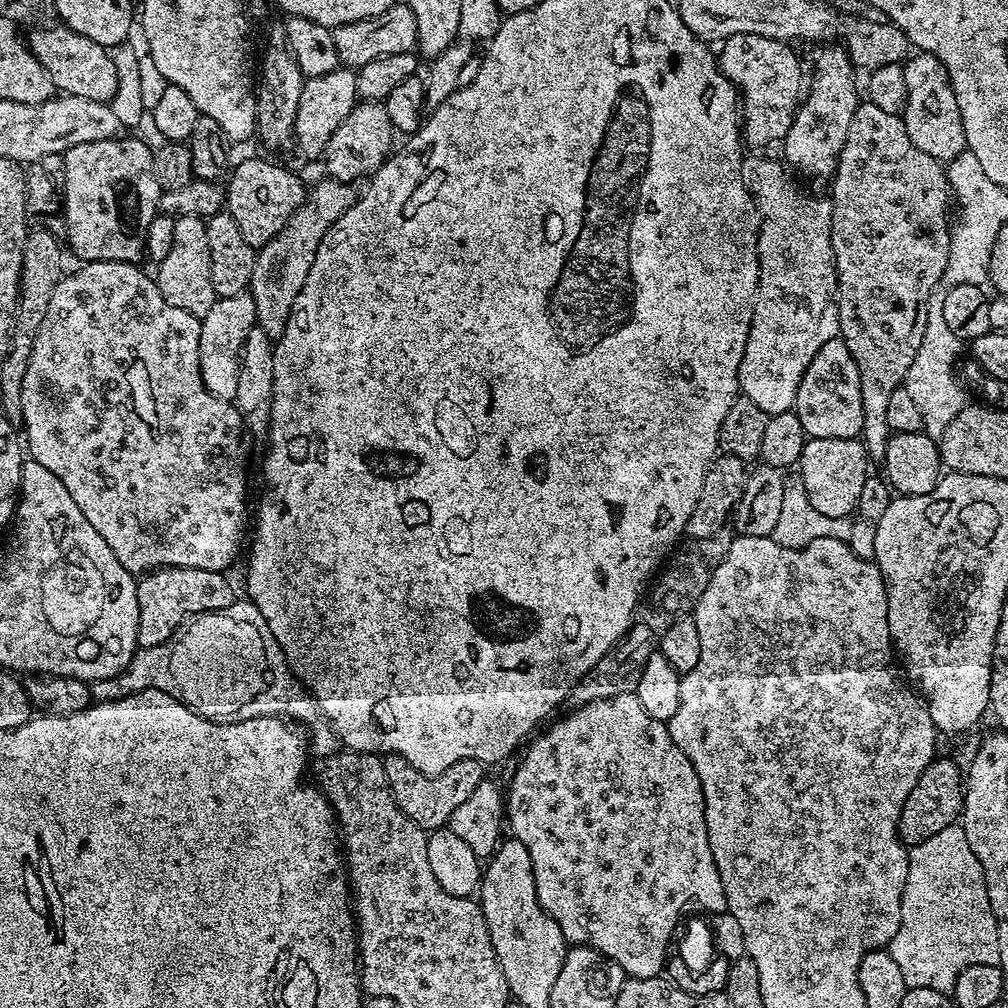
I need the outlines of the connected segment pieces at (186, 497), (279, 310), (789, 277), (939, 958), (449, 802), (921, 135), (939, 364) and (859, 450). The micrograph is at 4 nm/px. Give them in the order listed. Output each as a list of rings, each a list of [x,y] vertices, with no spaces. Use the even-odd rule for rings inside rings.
[[[90,260],[79,266],[81,268],[77,272],[69,271],[58,282],[58,286],[54,286],[54,294],[50,294],[50,306],[46,306],[46,318],[42,318],[42,326],[38,330],[38,334],[34,338],[34,346],[30,350],[30,362],[26,366],[26,374],[22,378],[20,405],[24,415],[22,432],[26,437],[27,455],[42,466],[46,466],[46,470],[50,470],[50,474],[55,474],[62,482],[62,486],[66,486],[66,490],[70,490],[70,498],[74,498],[74,502],[78,502],[78,510],[82,510],[82,513],[86,514],[87,521],[94,526],[94,530],[98,530],[98,534],[102,534],[102,538],[106,538],[106,543],[111,550],[114,550],[115,557],[129,572],[147,574],[155,572],[157,568],[193,568],[194,570],[224,572],[235,562],[236,555],[240,552],[240,539],[244,536],[244,511],[248,508],[248,460],[244,457],[244,444],[240,441],[240,419],[242,419],[240,409],[233,401],[215,396],[202,382],[202,374],[200,373],[201,317],[190,314],[186,310],[178,310],[178,306],[170,306],[170,302],[166,302],[166,298],[162,298],[155,279],[149,273],[147,276],[142,269],[136,268],[140,266],[135,263],[123,264],[113,260]]]
[[[324,178],[313,192],[311,189],[310,203],[297,211],[273,240],[258,249],[250,291],[256,306],[256,323],[269,338],[283,335],[294,302],[298,294],[302,294],[302,286],[306,286],[310,266],[314,266],[320,239],[330,231],[334,222],[338,222],[340,215],[355,204],[357,195],[353,185]]]
[[[776,160],[762,161],[760,169],[756,172],[756,177],[753,180],[751,177],[750,180],[750,188],[758,205],[758,231],[760,234],[758,238],[758,266],[760,267],[760,281],[756,291],[756,305],[752,308],[750,334],[746,338],[746,350],[742,354],[742,362],[740,363],[740,392],[746,398],[750,398],[750,402],[754,402],[754,406],[759,406],[768,417],[793,411],[796,395],[798,394],[798,382],[802,382],[802,374],[806,374],[806,366],[810,366],[814,354],[818,354],[818,350],[822,350],[822,346],[826,346],[826,342],[835,340],[840,335],[840,301],[836,290],[836,263],[834,262],[834,246],[832,245],[831,199],[827,195],[811,196],[810,193],[803,192],[800,188],[795,188],[788,181],[787,174],[784,173],[785,165],[781,164]]]
[[[959,823],[938,830],[938,834],[926,838],[926,842],[911,845],[906,890],[902,894],[902,922],[898,934],[894,934],[890,951],[909,988],[929,988],[945,994],[952,993],[964,968],[975,964],[999,964],[998,930],[988,901],[982,866],[978,858],[974,858],[974,850],[970,850],[970,842],[966,842],[966,830]],[[947,916],[960,916],[960,928],[951,924]]]
[[[388,754],[383,757],[383,761],[388,785],[396,804],[419,828],[425,830],[445,827],[454,810],[458,810],[458,806],[462,806],[462,802],[466,802],[466,798],[470,798],[470,794],[486,778],[485,765],[479,760],[459,760],[441,776],[422,774],[414,770],[414,766],[410,766],[410,762],[406,762],[406,758],[401,756]]]
[[[917,51],[907,57],[904,64],[906,74],[906,102],[902,119],[906,134],[918,150],[930,154],[930,158],[947,162],[958,158],[966,150],[966,134],[962,130],[962,114],[958,110],[958,98],[952,89],[948,72],[939,58],[929,52]]]
[[[934,298],[928,304],[928,317],[926,318],[926,334],[922,334],[922,346],[918,346],[918,355],[914,358],[914,366],[910,366],[910,374],[904,381],[906,390],[910,390],[910,398],[922,413],[923,432],[931,440],[939,441],[944,435],[946,426],[957,418],[966,405],[964,388],[956,377],[956,359],[960,356],[962,342],[950,326],[946,326],[943,299]]]
[[[808,438],[804,441],[798,475],[802,486],[806,486],[806,498],[814,510],[826,514],[826,518],[851,517],[856,512],[862,486],[870,474],[868,451],[859,439]]]

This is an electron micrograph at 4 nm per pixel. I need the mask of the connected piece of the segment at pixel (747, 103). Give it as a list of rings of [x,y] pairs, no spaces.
[[[734,34],[719,48],[720,71],[736,88],[742,105],[743,143],[749,149],[764,148],[767,144],[779,145],[796,121],[796,111],[800,109],[802,89],[806,84],[806,72],[804,76],[800,60],[792,49],[795,47],[762,34]]]

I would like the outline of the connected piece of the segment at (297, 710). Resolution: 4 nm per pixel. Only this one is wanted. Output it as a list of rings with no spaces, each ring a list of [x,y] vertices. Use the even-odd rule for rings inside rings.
[[[242,602],[242,624],[254,628],[254,632],[258,634],[260,644],[262,644],[262,682],[260,682],[260,688],[246,702],[242,702],[238,708],[234,708],[232,712],[210,714],[210,720],[216,721],[218,724],[236,724],[239,720],[249,720],[255,716],[271,712],[281,718],[291,718],[296,722],[305,720],[316,732],[325,728],[324,736],[315,737],[313,735],[311,737],[311,755],[316,758],[331,756],[338,748],[336,731],[330,726],[326,727],[326,721],[320,707],[316,704],[316,700],[310,695],[307,688],[296,679],[292,672],[292,665],[284,657],[284,652],[278,646],[274,634],[270,634],[270,626],[266,626],[266,622],[258,615],[258,606],[254,606],[251,602]]]

